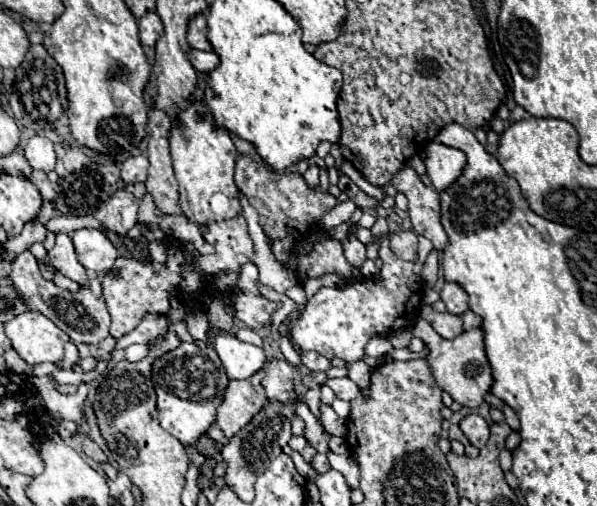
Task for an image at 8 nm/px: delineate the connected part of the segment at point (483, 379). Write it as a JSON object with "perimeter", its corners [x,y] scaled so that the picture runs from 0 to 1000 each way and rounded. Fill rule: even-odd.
{"perimeter":[[[700,626],[687,642],[687,654],[690,654],[693,666],[707,670],[710,682],[717,686],[714,713],[720,721],[727,749],[730,749],[730,761],[740,773],[754,777],[754,785],[777,804],[807,800],[811,781],[817,777],[817,769],[824,761],[824,737],[821,737],[821,721],[817,721],[817,709],[814,709],[814,698],[811,698],[811,658],[807,658],[807,650],[787,650],[787,654],[771,658],[771,666],[740,670],[724,650],[724,642],[717,642],[717,634]]]}

